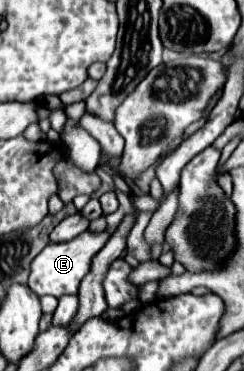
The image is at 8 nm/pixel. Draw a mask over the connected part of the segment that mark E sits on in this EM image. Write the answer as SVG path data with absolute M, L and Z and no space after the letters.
M85 230L83 234L79 234L77 238L69 240L69 242L59 242L59 244L47 244L45 250L33 260L31 264L31 274L29 274L29 288L37 294L37 296L45 296L51 294L55 298L61 298L63 294L77 294L79 290L79 282L83 280L83 276L89 272L91 268L91 258L105 246L105 242L109 240L109 232L91 232Z

